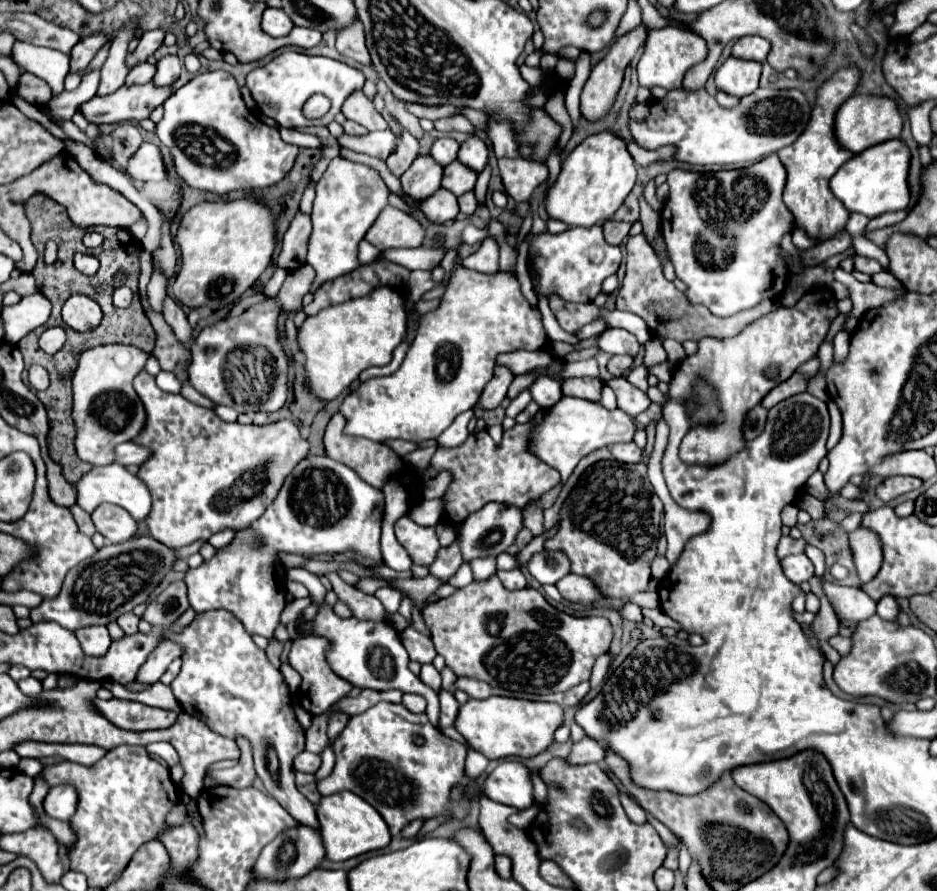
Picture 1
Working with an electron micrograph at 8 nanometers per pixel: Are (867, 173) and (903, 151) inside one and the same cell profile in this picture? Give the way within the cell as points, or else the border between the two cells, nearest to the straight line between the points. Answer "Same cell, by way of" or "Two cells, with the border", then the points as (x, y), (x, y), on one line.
Same cell, by way of (876, 174)

